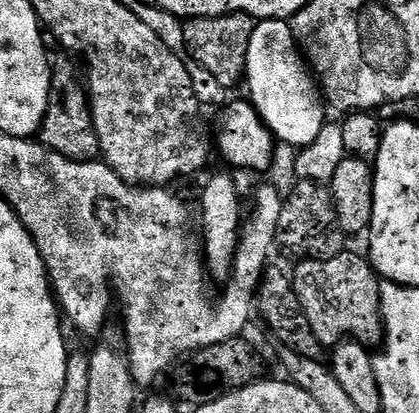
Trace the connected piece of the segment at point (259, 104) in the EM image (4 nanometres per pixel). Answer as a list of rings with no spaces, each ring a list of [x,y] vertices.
[[[267,18],[255,25],[252,44],[248,44],[244,86],[250,89],[249,103],[279,143],[305,148],[323,137],[328,125],[327,107],[317,81],[300,61],[298,43],[290,31],[289,21]]]

